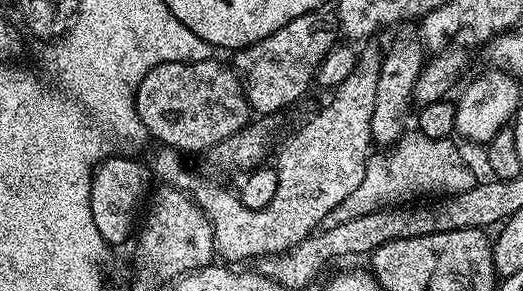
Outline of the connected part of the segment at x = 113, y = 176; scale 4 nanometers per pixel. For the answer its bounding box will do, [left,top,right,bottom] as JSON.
[90,154,152,245]

